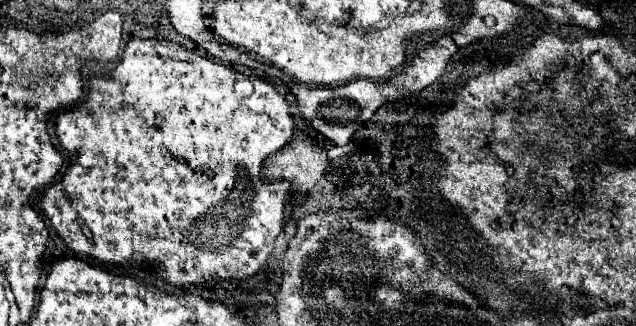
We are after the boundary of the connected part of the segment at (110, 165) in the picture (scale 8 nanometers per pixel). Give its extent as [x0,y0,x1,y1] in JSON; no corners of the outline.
[38,40,294,284]

